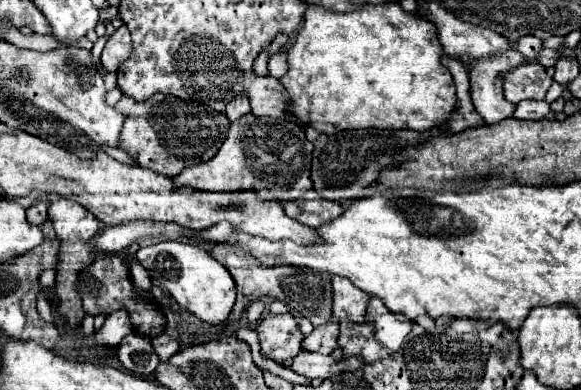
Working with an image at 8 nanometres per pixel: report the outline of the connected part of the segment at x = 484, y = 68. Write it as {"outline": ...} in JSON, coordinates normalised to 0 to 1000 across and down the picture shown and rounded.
{"outline":[[[881,126],[864,146],[843,146],[830,156],[795,146],[795,156],[802,167],[812,167],[809,238],[812,238],[812,264],[819,285],[830,295],[830,305],[836,315],[861,315],[864,305],[881,300],[888,269],[878,269],[878,259],[864,249],[864,203],[857,192],[878,177],[881,167],[895,167],[902,146]]]}

